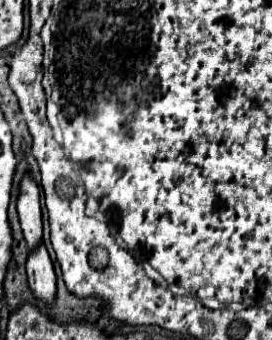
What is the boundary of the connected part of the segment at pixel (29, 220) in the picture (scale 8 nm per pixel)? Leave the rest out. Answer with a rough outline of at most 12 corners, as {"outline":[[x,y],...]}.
{"outline":[[24,177],[18,215],[28,249],[42,243],[40,191]]}

